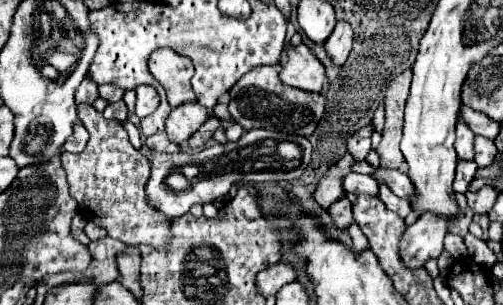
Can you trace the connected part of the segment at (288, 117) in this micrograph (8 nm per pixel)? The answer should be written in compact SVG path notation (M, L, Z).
M279 63L267 67L253 67L239 79L239 83L235 83L235 87L231 87L229 95L229 113L233 115L235 123L239 123L245 131L271 129L309 137L325 111L325 97L321 93L295 91L295 87L279 83Z

